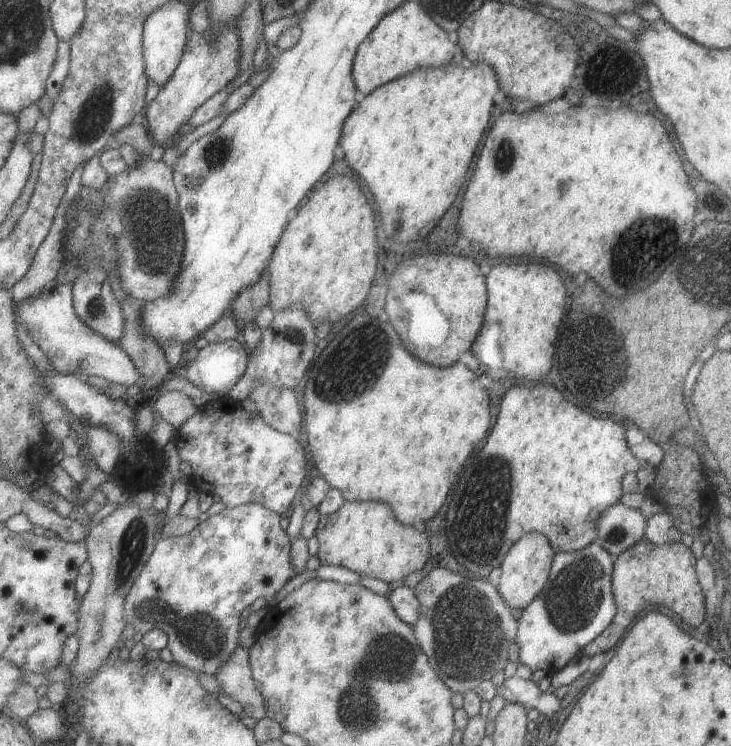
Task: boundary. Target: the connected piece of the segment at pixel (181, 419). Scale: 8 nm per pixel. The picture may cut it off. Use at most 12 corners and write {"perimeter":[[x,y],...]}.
{"perimeter":[[171,391],[153,407],[176,432],[200,407],[183,394]]}

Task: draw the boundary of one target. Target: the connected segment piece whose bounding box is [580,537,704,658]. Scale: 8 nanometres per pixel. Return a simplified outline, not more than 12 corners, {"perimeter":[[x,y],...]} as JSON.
{"perimeter":[[642,537],[612,562],[611,623],[580,654],[613,648],[663,605],[703,622],[690,548]]}

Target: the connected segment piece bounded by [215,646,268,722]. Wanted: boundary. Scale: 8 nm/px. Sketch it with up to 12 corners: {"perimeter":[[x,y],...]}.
{"perimeter":[[239,646],[215,679],[257,722],[268,705],[254,683],[249,650]]}

